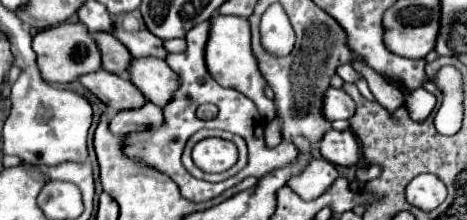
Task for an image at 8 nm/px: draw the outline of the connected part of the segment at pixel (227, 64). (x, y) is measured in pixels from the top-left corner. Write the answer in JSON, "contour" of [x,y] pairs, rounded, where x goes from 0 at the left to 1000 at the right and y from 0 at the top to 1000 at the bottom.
{"contour":[[[456,73],[452,82],[452,155],[443,182],[439,282],[443,282],[448,336],[469,391],[512,409],[516,427],[525,427],[529,445],[546,464],[559,527],[567,527],[572,545],[589,536],[589,473],[563,427],[567,364],[559,355],[546,255],[537,236],[537,145],[533,145],[533,100],[525,82],[512,82],[512,73]]]}

